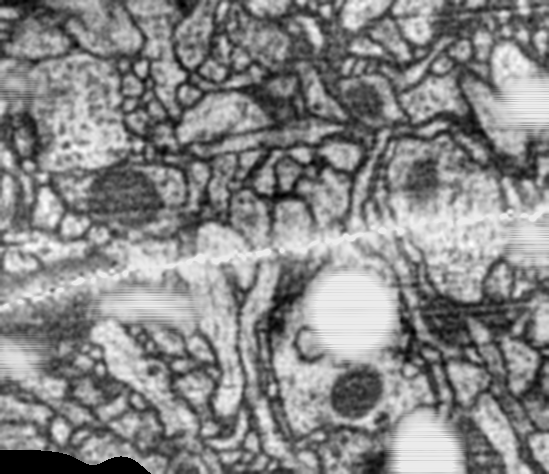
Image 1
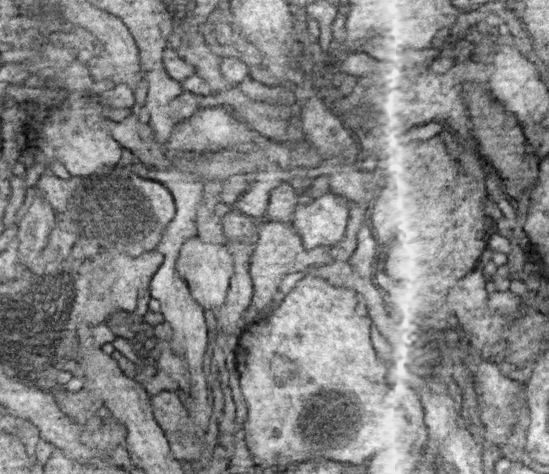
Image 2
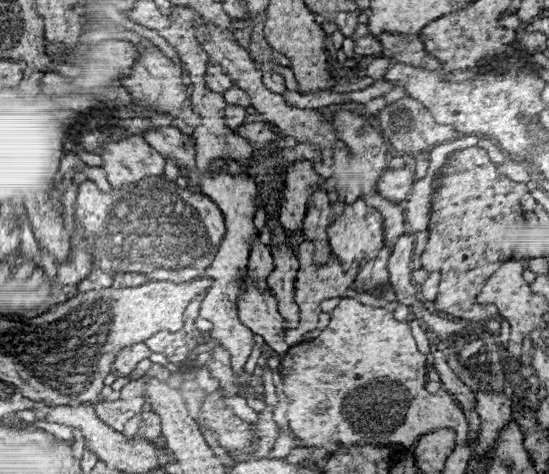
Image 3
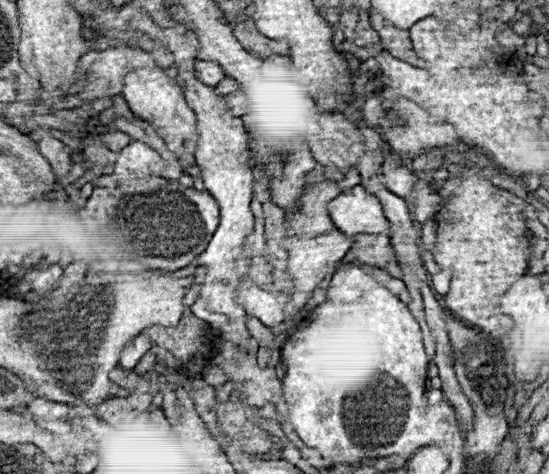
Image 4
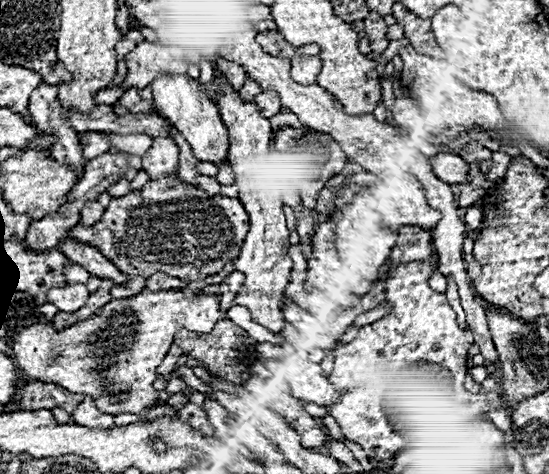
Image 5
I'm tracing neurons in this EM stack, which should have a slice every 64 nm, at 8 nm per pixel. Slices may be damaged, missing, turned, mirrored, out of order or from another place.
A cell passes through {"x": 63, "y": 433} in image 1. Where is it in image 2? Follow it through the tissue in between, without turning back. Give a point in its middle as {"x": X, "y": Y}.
{"x": 25, "y": 430}

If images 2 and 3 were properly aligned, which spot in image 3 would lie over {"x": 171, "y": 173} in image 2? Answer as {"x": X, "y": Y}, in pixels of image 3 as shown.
{"x": 218, "y": 184}

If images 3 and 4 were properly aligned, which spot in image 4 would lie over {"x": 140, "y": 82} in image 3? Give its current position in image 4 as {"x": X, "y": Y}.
{"x": 131, "y": 87}

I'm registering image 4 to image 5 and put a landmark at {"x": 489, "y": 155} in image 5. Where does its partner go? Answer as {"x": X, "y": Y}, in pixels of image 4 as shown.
{"x": 445, "y": 175}

